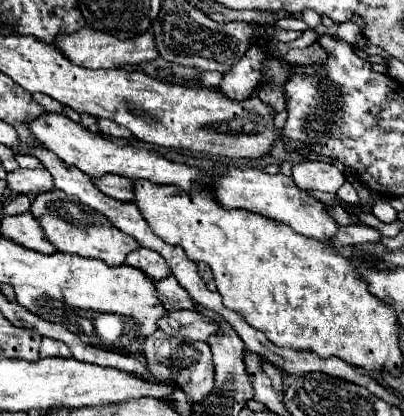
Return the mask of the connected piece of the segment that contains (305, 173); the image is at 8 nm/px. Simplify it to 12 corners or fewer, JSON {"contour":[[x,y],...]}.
{"contour":[[299,162],[293,182],[301,190],[335,194],[345,174],[329,162]]}

